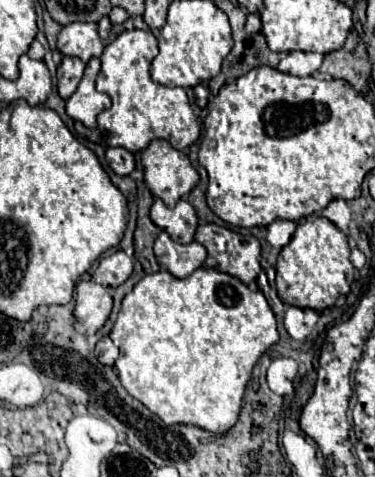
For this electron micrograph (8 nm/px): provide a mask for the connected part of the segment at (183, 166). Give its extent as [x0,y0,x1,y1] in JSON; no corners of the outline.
[141,139,199,207]

